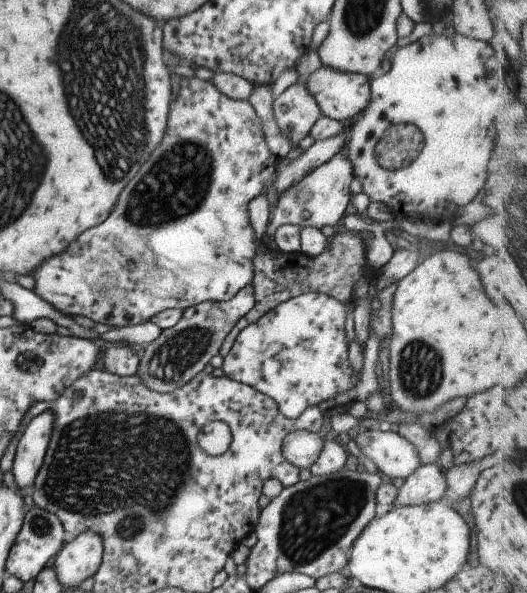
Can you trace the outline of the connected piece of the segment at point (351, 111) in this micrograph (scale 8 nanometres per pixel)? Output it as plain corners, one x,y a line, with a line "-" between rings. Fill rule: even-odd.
321,65
305,80
323,115
347,124
371,102
370,77

